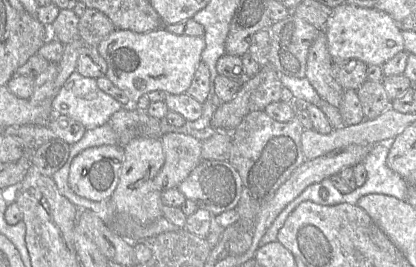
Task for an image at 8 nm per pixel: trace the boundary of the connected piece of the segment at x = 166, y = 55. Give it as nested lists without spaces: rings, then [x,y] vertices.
[[[164,27],[147,33],[116,29],[97,46],[107,63],[105,77],[129,95],[131,105],[152,91],[162,90],[173,95],[186,93],[204,48],[203,37],[175,35]]]

